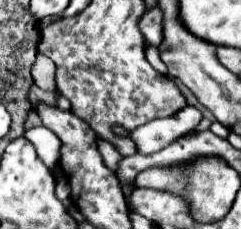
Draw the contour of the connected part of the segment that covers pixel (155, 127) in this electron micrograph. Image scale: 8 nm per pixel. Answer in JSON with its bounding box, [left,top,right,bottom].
[113,105,201,155]

